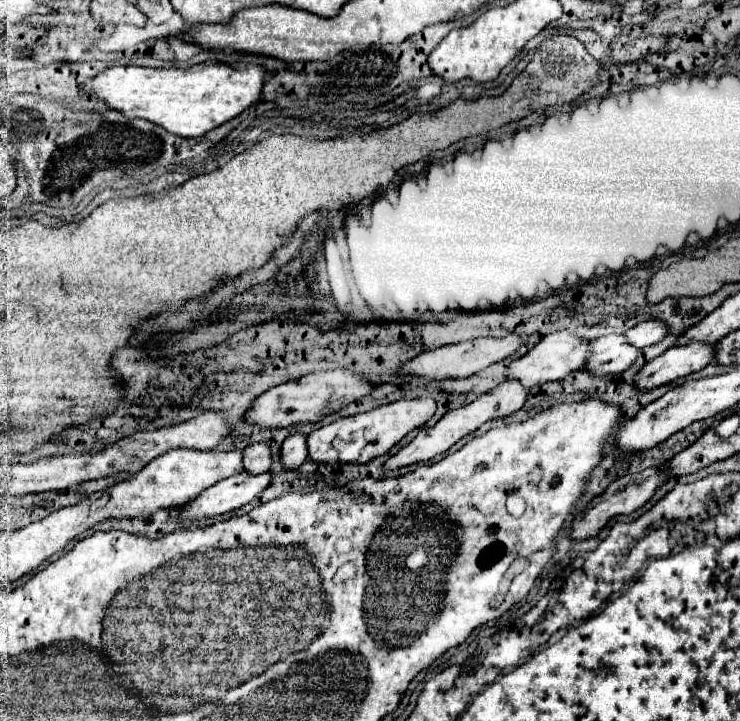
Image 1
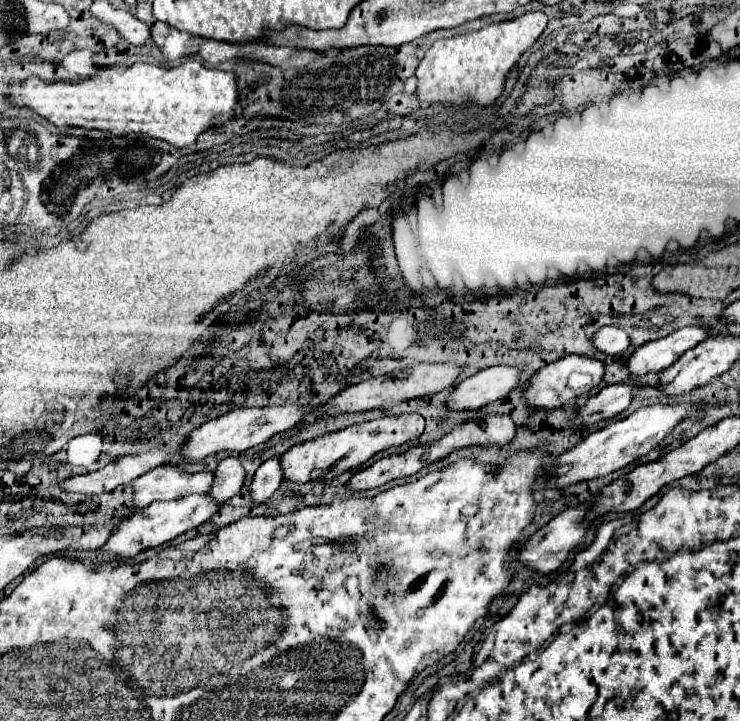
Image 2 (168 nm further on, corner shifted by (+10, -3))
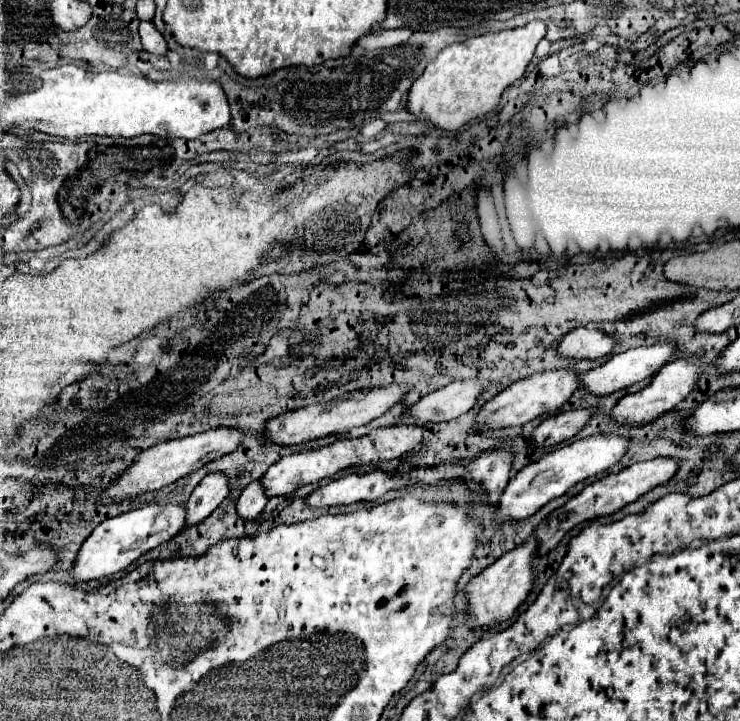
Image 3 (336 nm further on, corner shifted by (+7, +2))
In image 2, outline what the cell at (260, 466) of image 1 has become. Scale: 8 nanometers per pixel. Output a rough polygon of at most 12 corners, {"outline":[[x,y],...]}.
{"outline":[[224,458],[214,470],[208,494],[226,502],[244,484],[238,458]]}

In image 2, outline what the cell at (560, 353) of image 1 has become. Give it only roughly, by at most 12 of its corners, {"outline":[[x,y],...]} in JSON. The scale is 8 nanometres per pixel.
{"outline":[[492,366],[462,380],[450,410],[478,410],[510,394],[518,368]]}

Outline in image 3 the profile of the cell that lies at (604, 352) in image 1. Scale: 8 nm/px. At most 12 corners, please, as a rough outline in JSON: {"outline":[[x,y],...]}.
{"outline":[[573,369],[533,373],[479,413],[483,425],[525,425],[561,409],[581,385]]}

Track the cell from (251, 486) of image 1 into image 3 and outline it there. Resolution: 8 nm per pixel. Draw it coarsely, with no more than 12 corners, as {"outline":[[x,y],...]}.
{"outline":[[145,505],[105,519],[73,575],[101,579],[187,525],[185,505]]}

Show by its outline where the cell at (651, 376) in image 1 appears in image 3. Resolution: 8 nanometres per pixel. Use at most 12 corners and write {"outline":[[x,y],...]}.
{"outline":[[595,409],[563,411],[533,431],[539,447],[571,439]]}

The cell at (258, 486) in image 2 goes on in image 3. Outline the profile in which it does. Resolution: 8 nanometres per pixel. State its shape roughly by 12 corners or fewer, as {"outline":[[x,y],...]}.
{"outline":[[263,481],[247,485],[237,501],[239,513],[255,519],[269,497]]}

